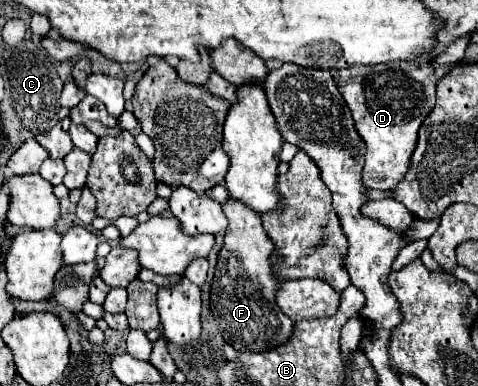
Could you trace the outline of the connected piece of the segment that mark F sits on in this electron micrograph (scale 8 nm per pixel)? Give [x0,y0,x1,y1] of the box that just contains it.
[210,199,294,353]

